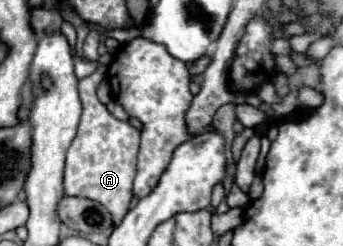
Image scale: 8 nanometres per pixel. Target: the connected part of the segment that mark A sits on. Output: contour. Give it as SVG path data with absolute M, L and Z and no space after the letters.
M99 65L97 71L79 81L79 97L83 103L83 115L79 121L77 135L67 149L65 161L65 195L87 197L99 201L115 219L115 225L125 217L129 203L133 199L133 179L137 167L137 151L139 151L139 129L131 127L127 121L115 119L107 107L97 99L97 85L105 79L107 67Z

